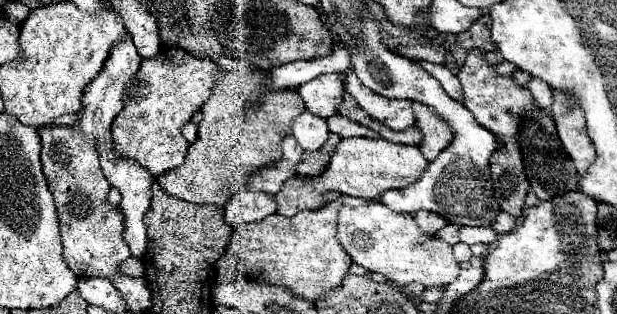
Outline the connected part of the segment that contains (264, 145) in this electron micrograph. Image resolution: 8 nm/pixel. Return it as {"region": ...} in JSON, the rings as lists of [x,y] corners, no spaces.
{"region":[[[254,68],[246,74],[228,72],[202,106],[204,118],[198,124],[198,138],[190,144],[184,164],[160,174],[156,182],[168,194],[186,202],[224,206],[234,192],[246,188],[250,174],[266,162],[282,158],[282,138],[292,134],[292,124],[302,110],[304,102],[296,90],[272,92],[264,88],[262,70]]]}

